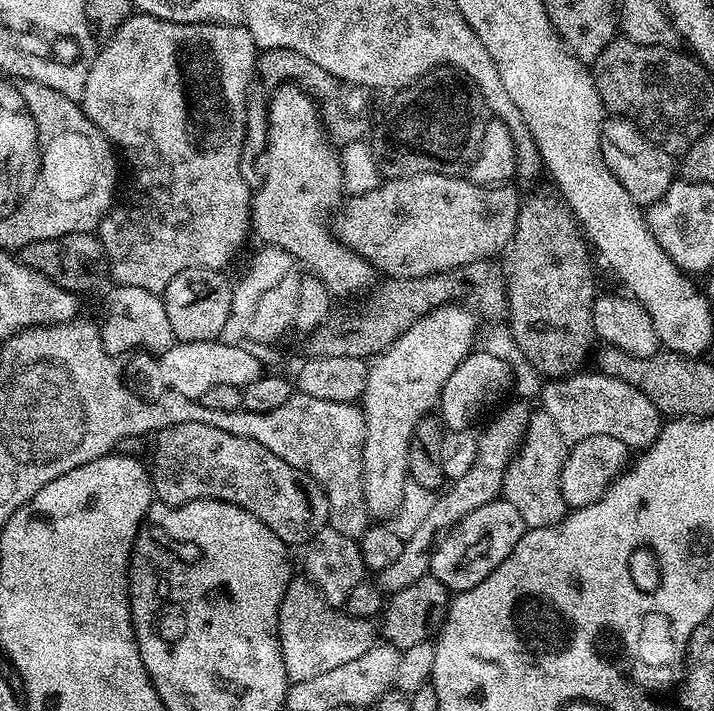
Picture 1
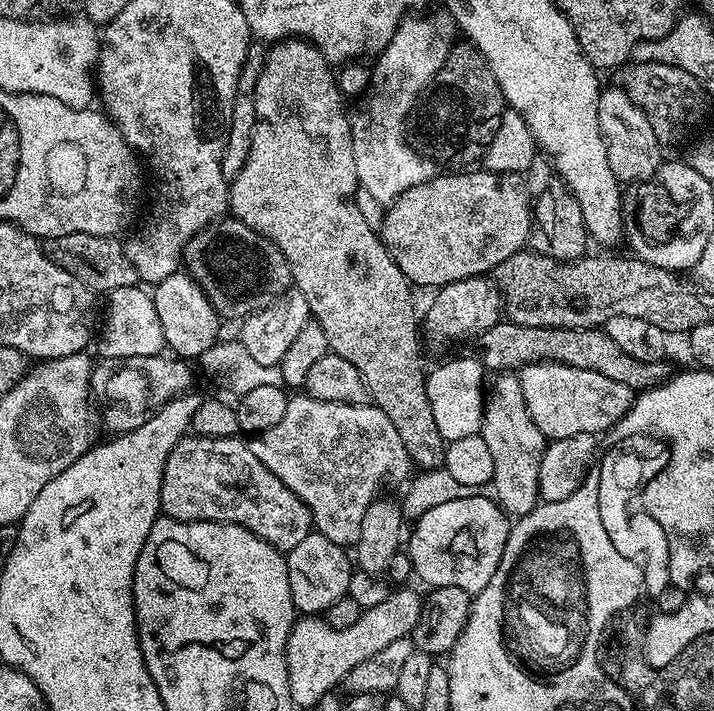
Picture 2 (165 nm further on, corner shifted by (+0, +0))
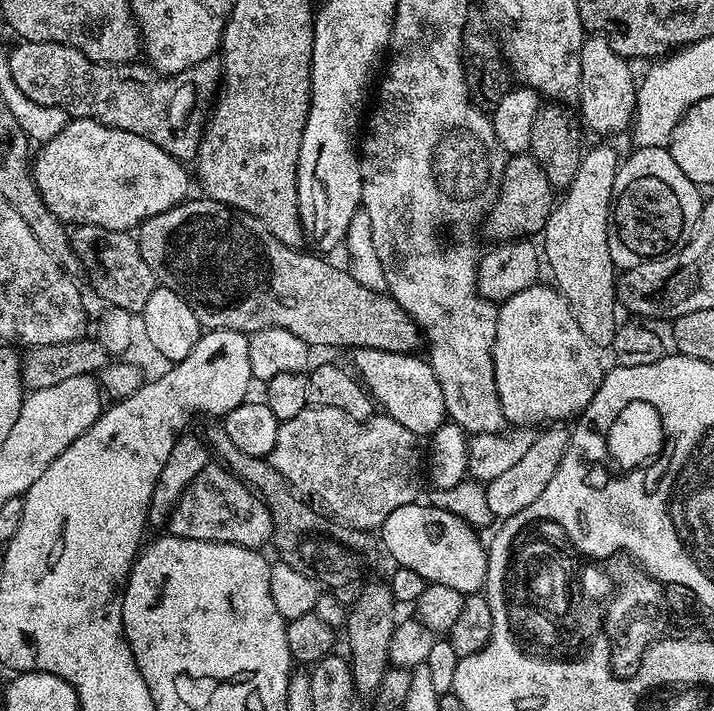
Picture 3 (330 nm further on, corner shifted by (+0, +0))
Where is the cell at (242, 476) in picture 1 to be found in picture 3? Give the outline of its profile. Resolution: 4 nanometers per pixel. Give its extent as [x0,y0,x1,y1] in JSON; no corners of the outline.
[166,462,274,550]

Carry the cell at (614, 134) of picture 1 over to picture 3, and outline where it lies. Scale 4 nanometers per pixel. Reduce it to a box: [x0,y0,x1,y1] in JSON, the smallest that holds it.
[578,34,638,138]

